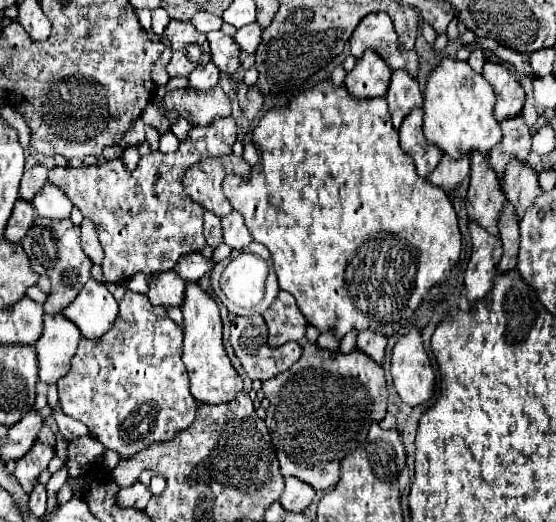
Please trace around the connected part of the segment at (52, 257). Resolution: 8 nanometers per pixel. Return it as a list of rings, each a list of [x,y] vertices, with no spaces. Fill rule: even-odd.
[[[37,217],[33,223],[33,229],[25,235],[25,241],[21,241],[25,253],[29,255],[31,267],[39,275],[47,275],[51,281],[51,293],[45,301],[45,313],[57,315],[61,309],[65,309],[83,289],[83,285],[91,279],[91,259],[81,249],[81,233],[79,227],[71,223],[71,219],[65,221],[45,221],[43,217]]]

